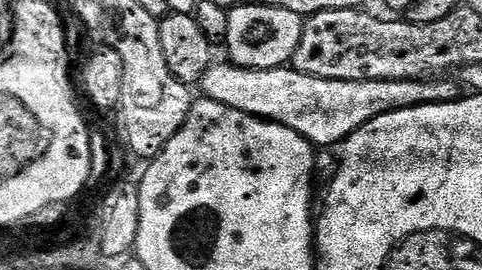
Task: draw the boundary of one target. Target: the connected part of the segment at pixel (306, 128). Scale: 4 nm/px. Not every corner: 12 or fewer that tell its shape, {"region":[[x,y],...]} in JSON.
{"region":[[217,62],[208,100],[342,143],[381,114],[460,99],[451,78],[323,79]]}

